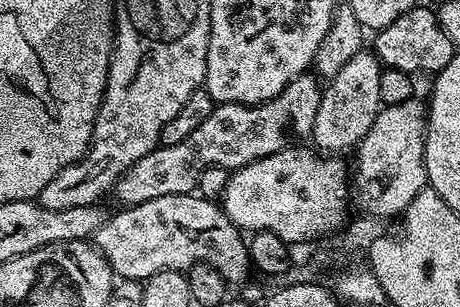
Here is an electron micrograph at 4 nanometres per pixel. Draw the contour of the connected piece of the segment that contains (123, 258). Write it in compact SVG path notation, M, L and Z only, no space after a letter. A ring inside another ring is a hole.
M199 194L175 195L174 197L154 197L150 201L142 201L133 207L125 207L111 214L94 236L94 245L104 254L112 267L113 276L120 279L143 281L154 273L163 271L187 272L195 263L214 265L218 273L227 279L229 284L240 285L249 278L250 260L248 244L240 228L234 226L213 200L205 199Z

